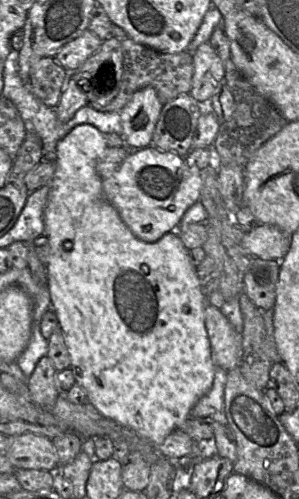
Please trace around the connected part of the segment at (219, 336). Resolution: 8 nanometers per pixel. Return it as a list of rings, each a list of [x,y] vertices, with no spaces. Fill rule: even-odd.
[[[206,305],[205,326],[216,365],[226,371],[240,366],[243,356],[242,334],[235,330],[221,309]]]

